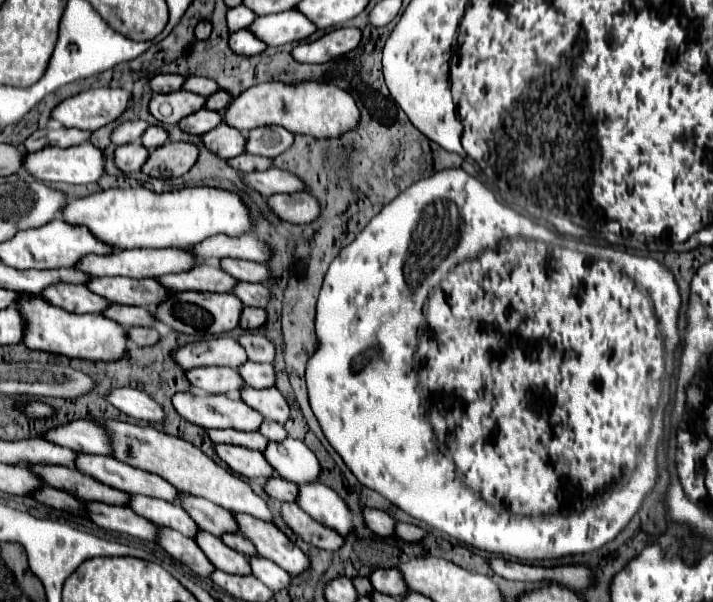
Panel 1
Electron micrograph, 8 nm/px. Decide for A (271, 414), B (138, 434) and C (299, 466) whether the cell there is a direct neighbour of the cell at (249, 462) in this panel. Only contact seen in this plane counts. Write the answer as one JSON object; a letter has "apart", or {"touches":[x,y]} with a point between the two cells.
{"A":"apart","B":{"touches":[237,473]},"C":{"touches":[268,463]}}

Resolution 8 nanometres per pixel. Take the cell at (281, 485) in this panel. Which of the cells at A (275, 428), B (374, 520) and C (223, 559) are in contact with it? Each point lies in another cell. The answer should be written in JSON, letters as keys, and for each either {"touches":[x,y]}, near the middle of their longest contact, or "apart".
{"A":"apart","B":"apart","C":"apart"}

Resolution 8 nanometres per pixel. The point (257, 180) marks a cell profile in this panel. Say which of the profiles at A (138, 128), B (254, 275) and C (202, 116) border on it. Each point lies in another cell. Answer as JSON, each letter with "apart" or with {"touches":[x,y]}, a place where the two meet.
{"A":"apart","B":"apart","C":"apart"}

